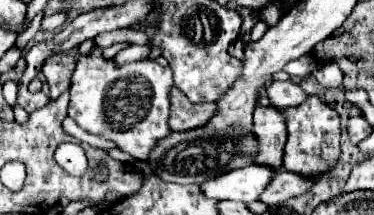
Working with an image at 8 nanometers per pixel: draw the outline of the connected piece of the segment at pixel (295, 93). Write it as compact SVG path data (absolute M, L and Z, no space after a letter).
M272 81L268 87L266 87L266 93L270 97L270 101L278 107L278 109L284 109L284 107L298 107L308 95L302 91L300 85L292 83L292 81Z

